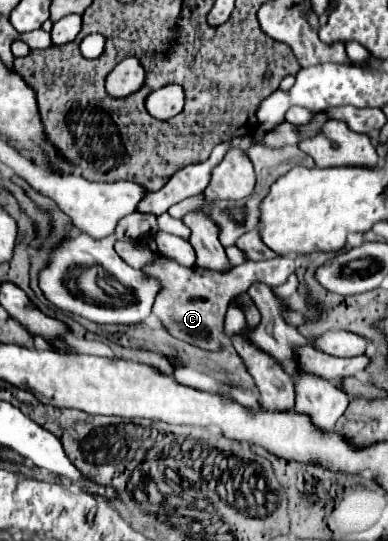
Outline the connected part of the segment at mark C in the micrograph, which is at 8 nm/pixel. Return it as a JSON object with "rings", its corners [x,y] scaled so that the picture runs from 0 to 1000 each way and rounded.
{"rings":[[[402,473],[397,484],[366,495],[381,514],[412,521],[412,536],[402,543],[392,580],[412,588],[423,610],[454,628],[485,632],[521,647],[572,647],[572,617],[577,617],[577,580],[593,555],[634,540],[655,521],[680,521],[691,529],[722,529],[758,503],[758,481],[747,473],[716,473],[680,484],[629,484],[603,492],[593,506],[546,503],[515,492],[469,492],[443,477]]]}

